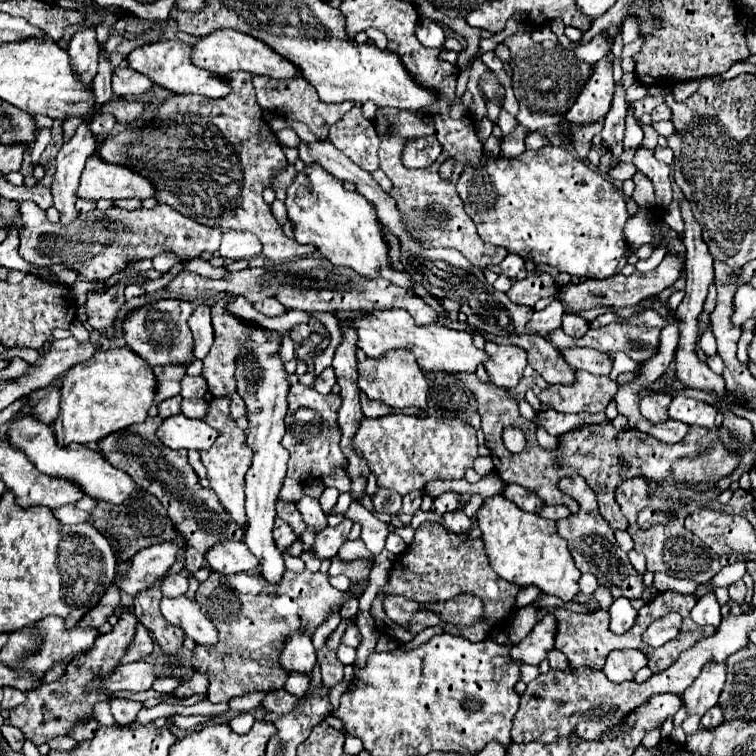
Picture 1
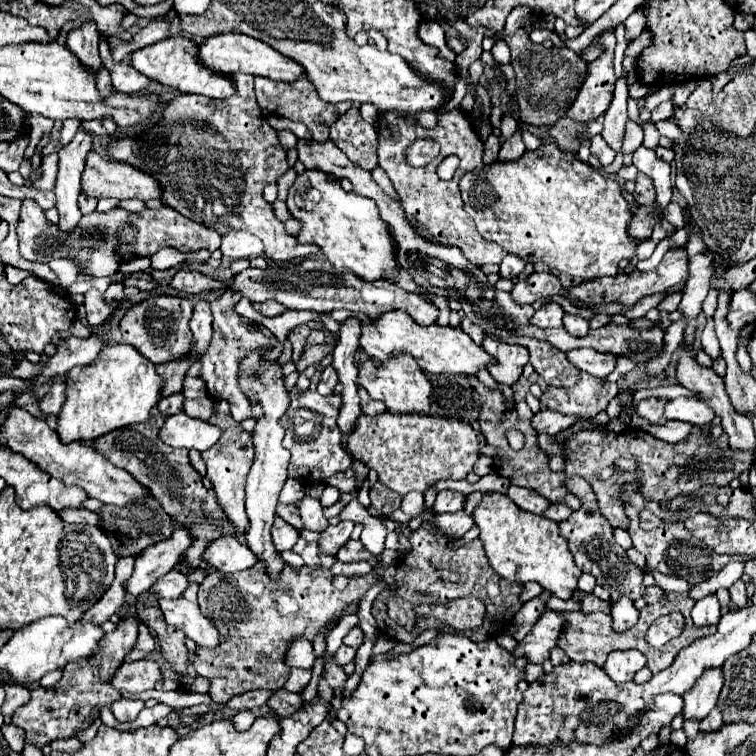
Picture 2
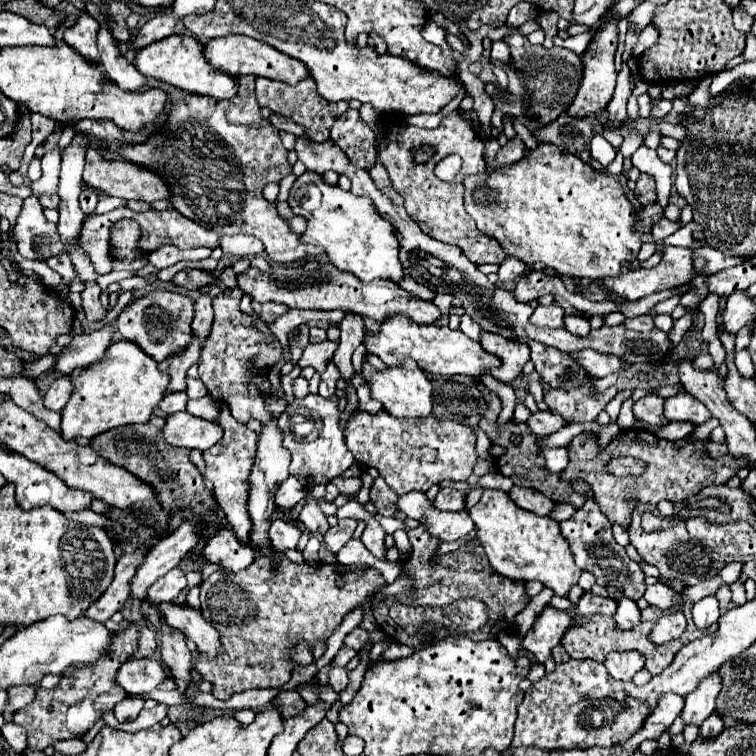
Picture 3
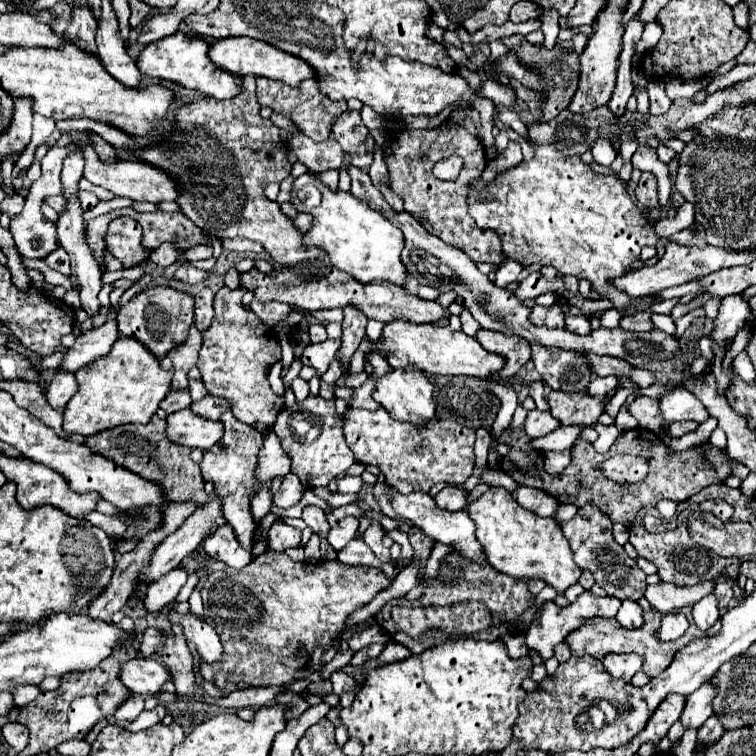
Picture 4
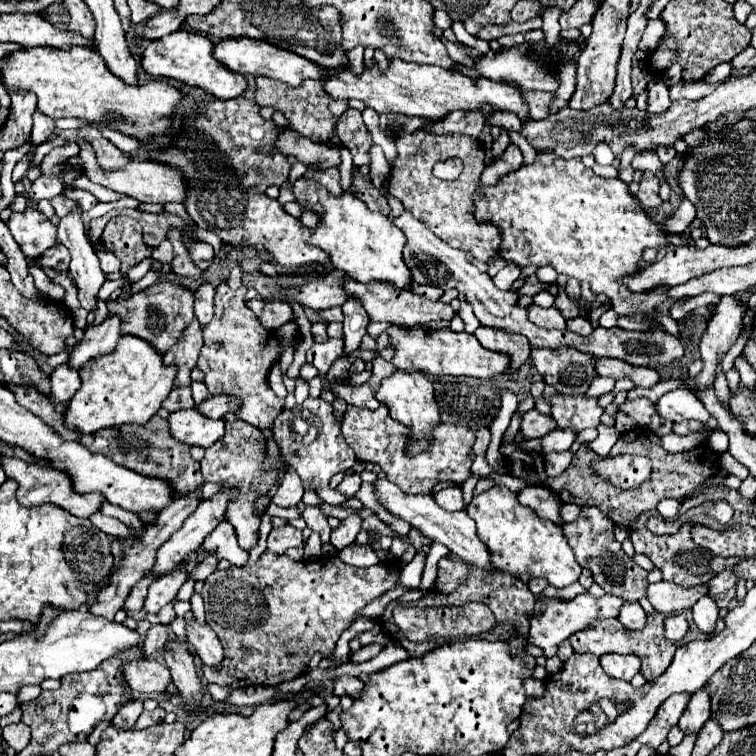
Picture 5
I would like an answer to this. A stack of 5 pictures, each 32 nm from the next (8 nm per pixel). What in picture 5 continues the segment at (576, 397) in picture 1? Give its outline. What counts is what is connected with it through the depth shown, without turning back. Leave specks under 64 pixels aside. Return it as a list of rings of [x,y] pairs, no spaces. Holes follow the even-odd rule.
[[[552,396],[552,418],[558,428],[574,428],[576,432],[586,430],[588,426],[598,426],[602,408],[596,404],[596,398],[586,396]]]

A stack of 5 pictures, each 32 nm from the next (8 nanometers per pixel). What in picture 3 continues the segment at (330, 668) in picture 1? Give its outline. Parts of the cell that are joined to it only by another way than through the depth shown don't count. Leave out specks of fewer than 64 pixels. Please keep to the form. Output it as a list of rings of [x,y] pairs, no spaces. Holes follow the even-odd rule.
[[[332,668],[330,670],[330,686],[332,686],[332,690],[336,692],[336,694],[340,694],[346,686],[348,686],[348,672],[346,672],[346,668]]]

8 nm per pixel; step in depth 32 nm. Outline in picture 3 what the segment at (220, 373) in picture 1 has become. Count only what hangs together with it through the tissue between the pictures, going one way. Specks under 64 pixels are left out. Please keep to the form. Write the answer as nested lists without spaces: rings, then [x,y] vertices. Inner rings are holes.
[[[234,288],[222,290],[214,298],[214,322],[208,340],[200,350],[198,370],[200,380],[208,388],[208,394],[218,400],[224,400],[232,416],[238,422],[246,424],[250,420],[272,420],[272,416],[268,416],[268,408],[264,408],[264,392],[270,392],[270,382],[266,380],[264,370],[282,358],[282,346],[272,334],[272,330],[266,326],[266,322],[262,322],[258,316],[250,316],[240,310],[242,296],[244,294]]]

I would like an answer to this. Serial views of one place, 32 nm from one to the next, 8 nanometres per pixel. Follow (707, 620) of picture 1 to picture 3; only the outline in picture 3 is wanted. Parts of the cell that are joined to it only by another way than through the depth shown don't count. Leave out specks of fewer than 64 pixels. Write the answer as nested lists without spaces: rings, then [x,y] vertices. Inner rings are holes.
[[[706,596],[706,598],[702,598],[700,602],[696,602],[694,608],[692,608],[692,618],[694,618],[694,624],[696,624],[700,630],[706,630],[706,628],[710,628],[712,624],[716,624],[718,618],[720,618],[716,596]]]

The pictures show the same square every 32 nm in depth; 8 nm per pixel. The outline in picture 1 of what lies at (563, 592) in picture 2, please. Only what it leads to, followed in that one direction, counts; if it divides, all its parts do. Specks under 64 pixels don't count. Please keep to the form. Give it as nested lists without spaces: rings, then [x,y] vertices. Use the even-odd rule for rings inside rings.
[[[496,494],[484,498],[482,508],[476,512],[476,522],[482,530],[482,540],[490,558],[490,566],[500,578],[518,586],[536,584],[542,590],[542,594],[558,596],[564,602],[576,598],[576,594],[580,592],[580,570],[576,568],[572,554],[568,552],[566,540],[558,536],[554,520],[546,520],[538,514],[524,512],[502,494]]]

